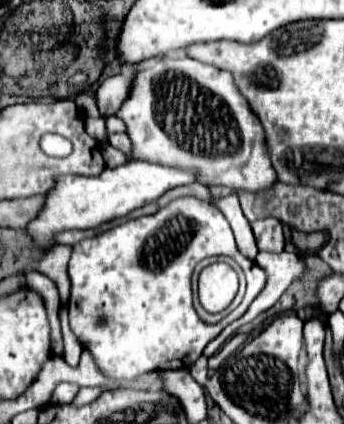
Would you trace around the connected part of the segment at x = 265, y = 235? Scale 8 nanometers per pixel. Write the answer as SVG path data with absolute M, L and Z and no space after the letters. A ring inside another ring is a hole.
M269 217L269 219L259 219L251 223L255 239L257 239L257 247L259 251L273 251L279 253L285 247L285 237L283 237L283 225Z

